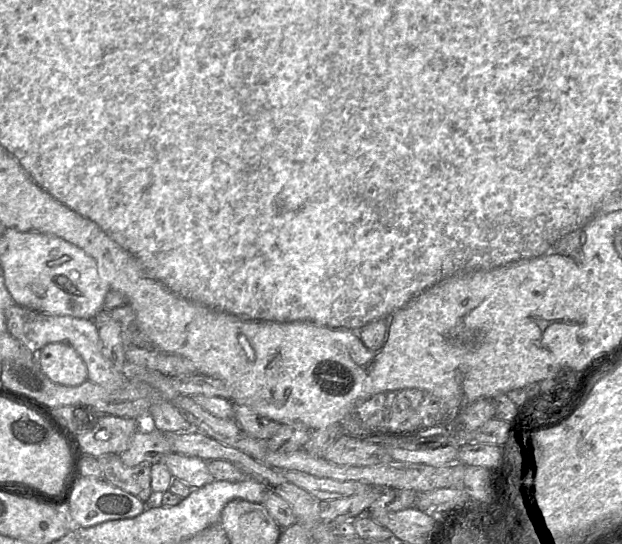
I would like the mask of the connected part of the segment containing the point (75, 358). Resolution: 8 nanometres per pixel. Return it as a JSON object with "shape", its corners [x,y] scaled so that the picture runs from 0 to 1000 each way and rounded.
{"shape":[[[105,629],[72,634],[59,649],[68,684],[87,704],[125,710],[141,699],[141,682],[122,643]]]}

